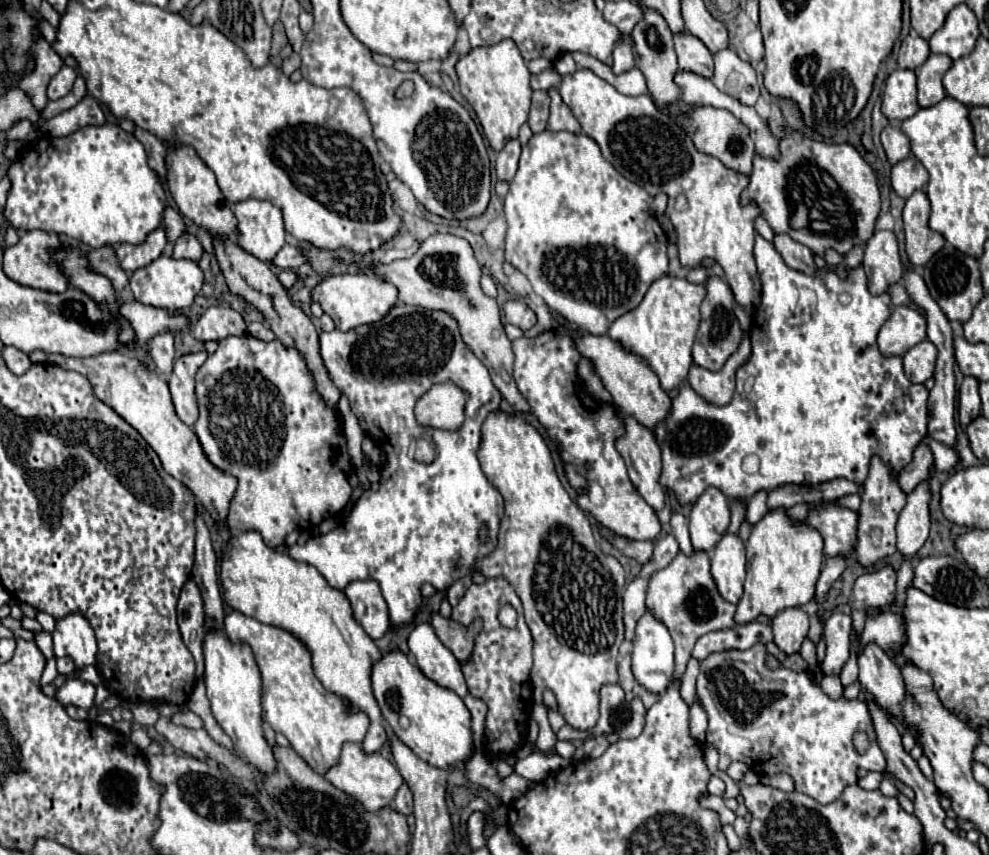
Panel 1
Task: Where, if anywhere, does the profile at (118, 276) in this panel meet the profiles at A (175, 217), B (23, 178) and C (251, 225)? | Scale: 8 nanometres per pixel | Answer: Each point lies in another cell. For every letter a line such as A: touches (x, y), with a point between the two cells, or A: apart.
A: apart
B: touches (101, 247)
C: apart

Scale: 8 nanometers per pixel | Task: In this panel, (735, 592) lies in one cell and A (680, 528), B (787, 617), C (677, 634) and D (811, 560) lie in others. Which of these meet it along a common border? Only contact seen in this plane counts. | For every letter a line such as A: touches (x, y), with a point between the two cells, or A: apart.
A: apart
B: apart
C: touches (715, 584)
D: touches (746, 572)

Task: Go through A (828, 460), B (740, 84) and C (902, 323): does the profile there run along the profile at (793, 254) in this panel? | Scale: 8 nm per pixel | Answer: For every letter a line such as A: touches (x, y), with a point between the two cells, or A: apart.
A: touches (789, 265)
B: apart
C: apart

